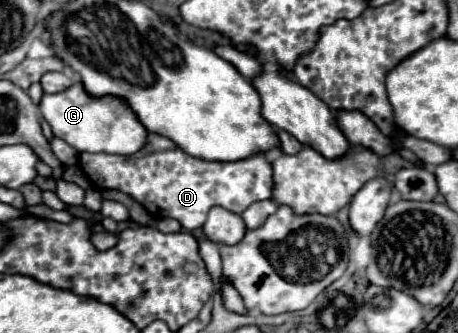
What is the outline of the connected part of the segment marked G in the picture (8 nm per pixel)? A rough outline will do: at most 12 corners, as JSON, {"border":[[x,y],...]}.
{"border":[[79,82],[43,94],[53,134],[79,152],[129,156],[147,130]]}

